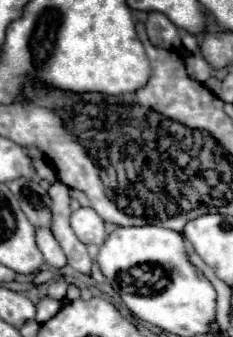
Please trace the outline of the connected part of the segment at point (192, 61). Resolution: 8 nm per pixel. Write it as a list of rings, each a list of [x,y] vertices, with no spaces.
[[[192,54],[192,56],[188,56],[184,62],[186,62],[186,70],[188,70],[188,76],[190,76],[190,78],[194,78],[194,80],[198,80],[198,82],[202,82],[202,84],[210,78],[212,68],[208,66],[208,62],[206,62],[200,54]]]

